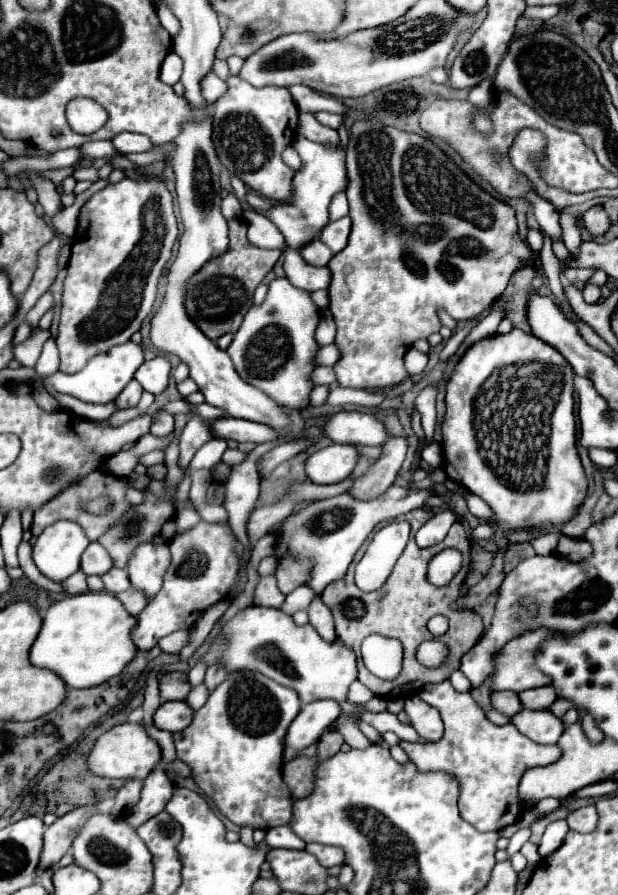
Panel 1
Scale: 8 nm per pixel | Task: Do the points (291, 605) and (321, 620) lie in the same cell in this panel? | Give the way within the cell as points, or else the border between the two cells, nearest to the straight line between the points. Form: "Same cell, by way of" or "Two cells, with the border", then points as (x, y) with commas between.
Two cells, with the border (307, 613), (308, 606), (311, 606), (311, 603), (314, 601), (314, 598), (319, 595)

